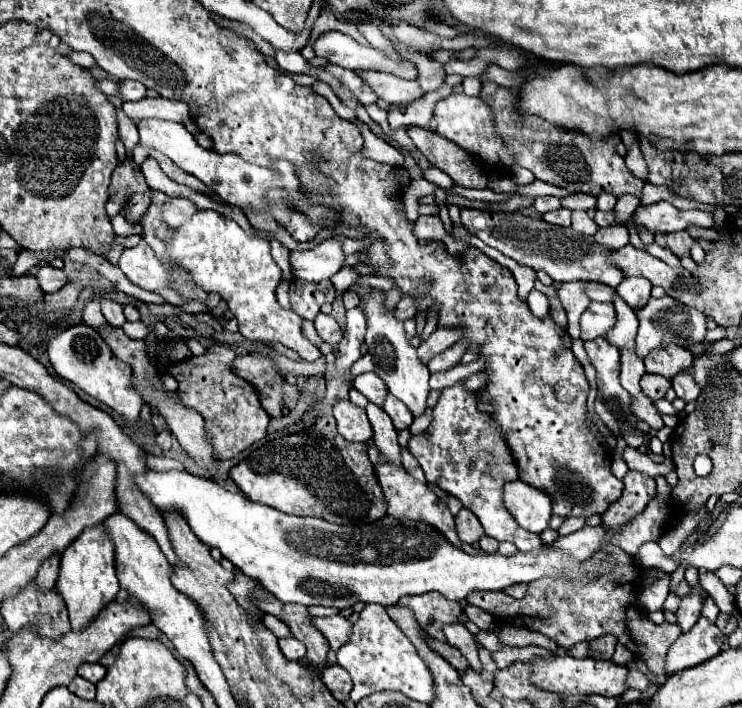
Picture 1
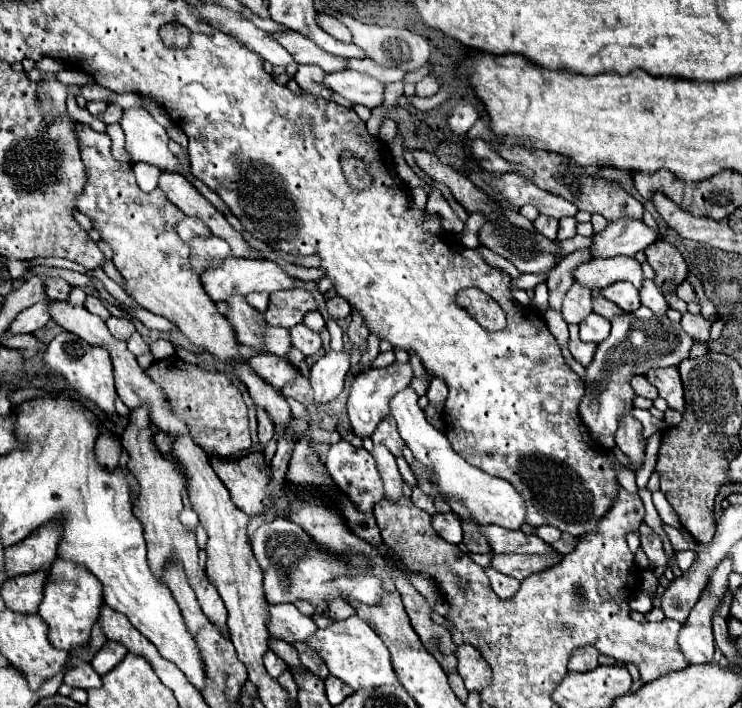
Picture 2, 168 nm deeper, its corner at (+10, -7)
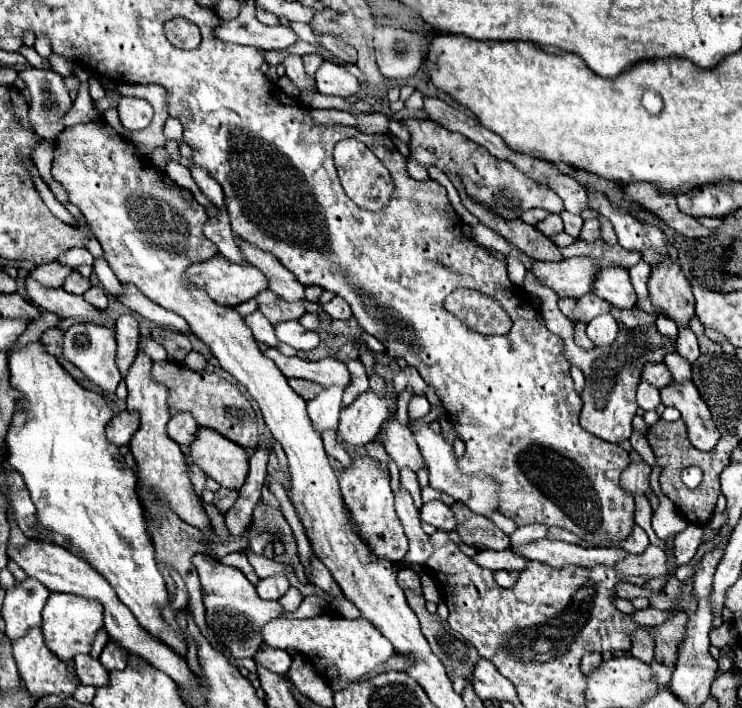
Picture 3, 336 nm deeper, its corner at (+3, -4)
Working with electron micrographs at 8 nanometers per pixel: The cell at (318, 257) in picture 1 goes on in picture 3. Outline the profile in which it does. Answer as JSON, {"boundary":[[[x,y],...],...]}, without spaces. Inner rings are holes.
{"boundary":[[[221,253],[213,255],[211,259],[207,261],[201,261],[201,263],[195,263],[187,269],[187,279],[191,283],[195,283],[197,287],[203,287],[207,291],[207,295],[215,301],[215,303],[221,303],[221,305],[229,305],[229,307],[235,307],[239,303],[245,303],[249,299],[253,299],[257,293],[265,291],[269,287],[267,283],[267,277],[253,265],[241,265],[241,263],[233,263],[229,259],[225,259]]]}

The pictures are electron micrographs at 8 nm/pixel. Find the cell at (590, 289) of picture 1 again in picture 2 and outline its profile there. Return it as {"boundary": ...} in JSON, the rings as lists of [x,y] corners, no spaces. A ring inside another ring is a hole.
{"boundary":[[[602,296],[594,298],[592,304],[594,304],[594,312],[600,314],[600,316],[604,316],[606,320],[612,320],[616,314],[618,314],[618,316],[624,314],[624,310],[620,310],[616,304],[612,304],[610,300],[606,300],[606,298],[602,298]]]}

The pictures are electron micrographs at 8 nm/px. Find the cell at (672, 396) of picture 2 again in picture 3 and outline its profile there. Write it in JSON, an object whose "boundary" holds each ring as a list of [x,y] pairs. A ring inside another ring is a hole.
{"boundary":[[[671,381],[661,389],[661,401],[667,407],[675,407],[681,413],[681,419],[687,423],[689,441],[701,449],[709,451],[719,441],[719,431],[711,421],[711,413],[705,401],[699,397],[695,385],[691,381],[677,383]]]}

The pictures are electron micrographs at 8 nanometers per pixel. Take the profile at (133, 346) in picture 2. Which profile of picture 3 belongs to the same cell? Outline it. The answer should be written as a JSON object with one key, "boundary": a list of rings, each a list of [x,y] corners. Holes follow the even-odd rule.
{"boundary":[[[141,337],[141,349],[153,359],[153,361],[163,361],[167,359],[167,351],[153,339],[153,337]]]}

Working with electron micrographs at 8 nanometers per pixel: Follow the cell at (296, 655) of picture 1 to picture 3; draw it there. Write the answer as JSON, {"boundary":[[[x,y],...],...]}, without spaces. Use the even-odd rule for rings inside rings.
{"boundary":[[[263,643],[263,647],[255,653],[255,661],[261,663],[263,667],[271,669],[273,673],[279,673],[279,675],[285,675],[289,665],[291,665],[291,657],[287,651],[283,649],[273,649],[273,647],[267,647]]]}

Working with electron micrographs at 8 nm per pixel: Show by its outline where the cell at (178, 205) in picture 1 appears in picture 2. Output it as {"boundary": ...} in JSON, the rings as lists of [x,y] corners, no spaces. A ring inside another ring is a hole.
{"boundary":[[[184,218],[178,226],[176,226],[176,232],[180,238],[184,240],[190,240],[194,236],[204,236],[204,234],[210,234],[208,226],[204,226],[204,222],[200,218]]]}

